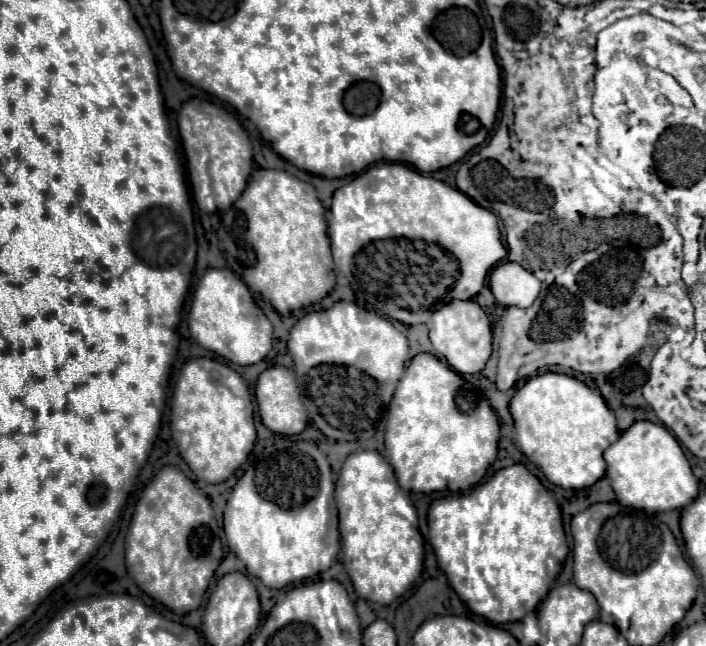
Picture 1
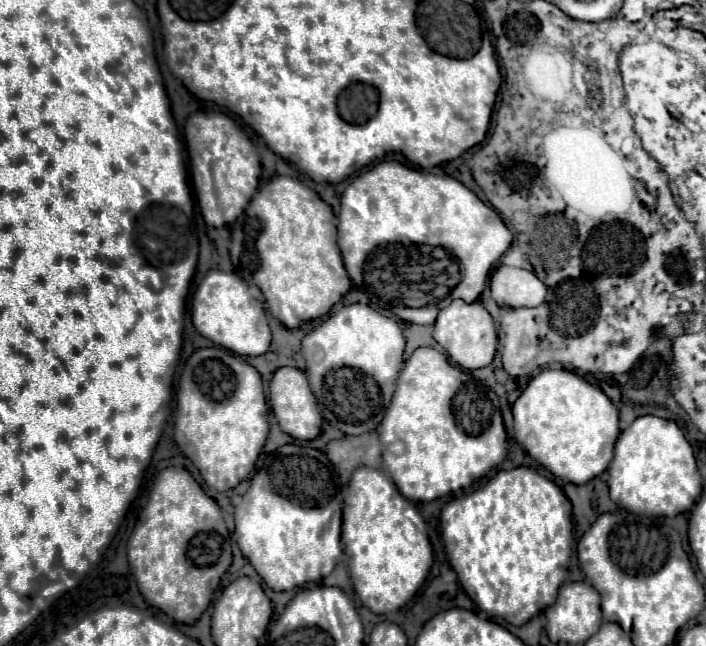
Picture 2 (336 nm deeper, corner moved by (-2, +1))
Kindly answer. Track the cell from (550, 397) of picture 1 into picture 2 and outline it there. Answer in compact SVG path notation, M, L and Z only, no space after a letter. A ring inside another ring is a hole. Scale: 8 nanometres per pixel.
M548 368L530 380L512 412L514 438L554 476L572 484L586 484L608 468L620 426L618 408L600 386L588 384L585 378L564 368Z

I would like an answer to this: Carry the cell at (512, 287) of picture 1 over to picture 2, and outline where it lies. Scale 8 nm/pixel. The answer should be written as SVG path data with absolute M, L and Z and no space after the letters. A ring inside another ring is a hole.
M498 266L494 270L490 278L490 290L492 298L500 306L512 308L540 306L540 302L544 302L544 296L548 292L544 282L540 282L534 272L512 266Z

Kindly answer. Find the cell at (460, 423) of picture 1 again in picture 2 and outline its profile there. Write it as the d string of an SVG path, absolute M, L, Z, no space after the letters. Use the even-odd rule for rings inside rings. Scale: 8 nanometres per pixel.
M418 348L406 360L406 366L398 376L396 392L392 396L388 414L384 416L384 422L380 422L378 426L378 438L384 446L384 468L402 492L402 496L412 502L430 502L460 488L468 488L474 480L482 478L494 466L498 466L506 458L506 430L502 418L494 416L494 412L500 412L496 396L478 380L474 380L472 374L460 370L458 366L452 366L446 360L446 356L434 348Z

